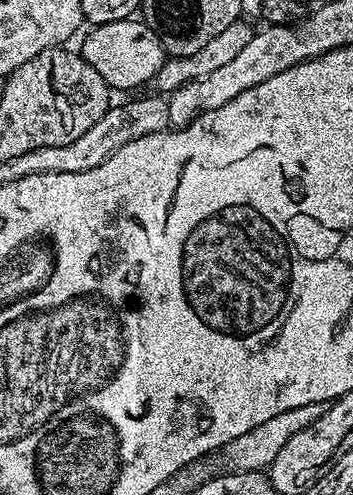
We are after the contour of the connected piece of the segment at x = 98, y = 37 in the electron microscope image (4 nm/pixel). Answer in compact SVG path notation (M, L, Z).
M132 17L121 21L109 21L100 23L90 28L91 32L83 39L81 54L83 60L101 77L105 77L107 86L112 92L131 91L134 87L143 87L154 80L155 74L163 68L165 52L157 33L149 29L142 18Z

